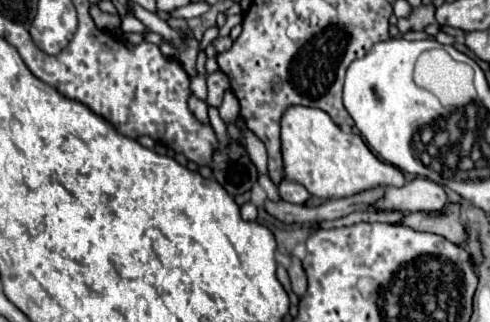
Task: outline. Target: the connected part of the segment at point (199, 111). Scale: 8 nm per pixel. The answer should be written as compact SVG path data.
M191 95L191 97L189 97L189 109L193 111L193 115L195 115L199 121L209 123L209 119L207 119L207 103L203 103L203 101L199 101L195 95Z

